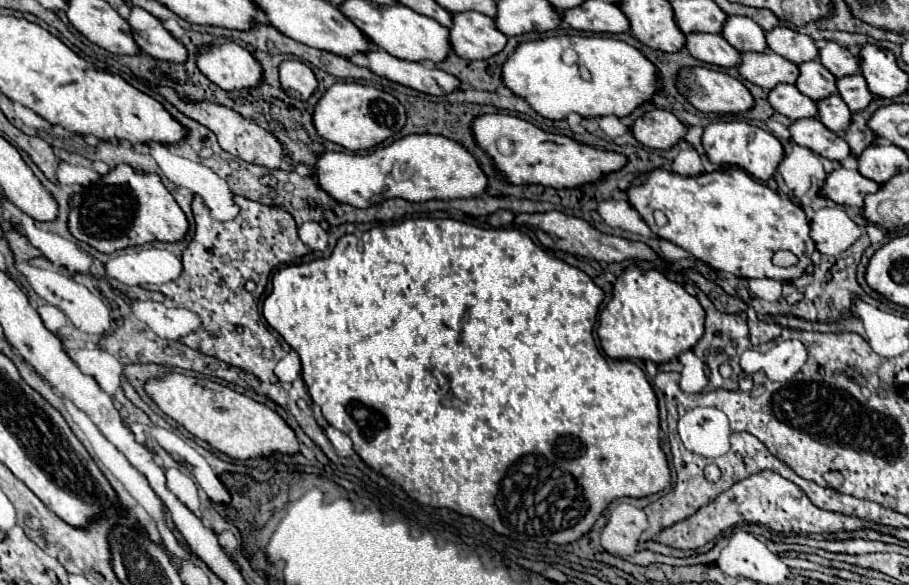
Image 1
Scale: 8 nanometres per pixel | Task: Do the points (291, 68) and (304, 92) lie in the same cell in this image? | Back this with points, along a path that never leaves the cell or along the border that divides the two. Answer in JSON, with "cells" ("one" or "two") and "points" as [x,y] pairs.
{"cells":"one","points":[[294,80]]}

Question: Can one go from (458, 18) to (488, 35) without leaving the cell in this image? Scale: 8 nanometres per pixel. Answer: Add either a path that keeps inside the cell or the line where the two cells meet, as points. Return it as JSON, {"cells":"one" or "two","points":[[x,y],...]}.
{"cells":"one","points":[[482,37]]}

